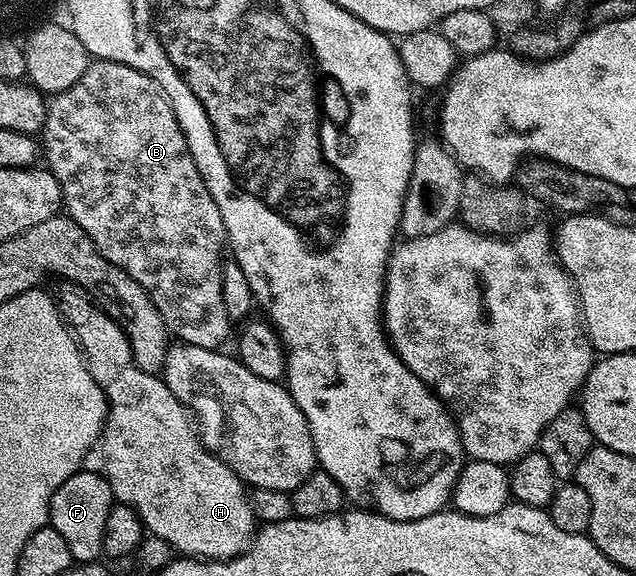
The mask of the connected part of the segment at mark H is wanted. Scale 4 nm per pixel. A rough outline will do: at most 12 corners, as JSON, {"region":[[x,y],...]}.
{"region":[[86,290],[58,310],[108,409],[115,499],[179,555],[254,541],[242,477]]}

